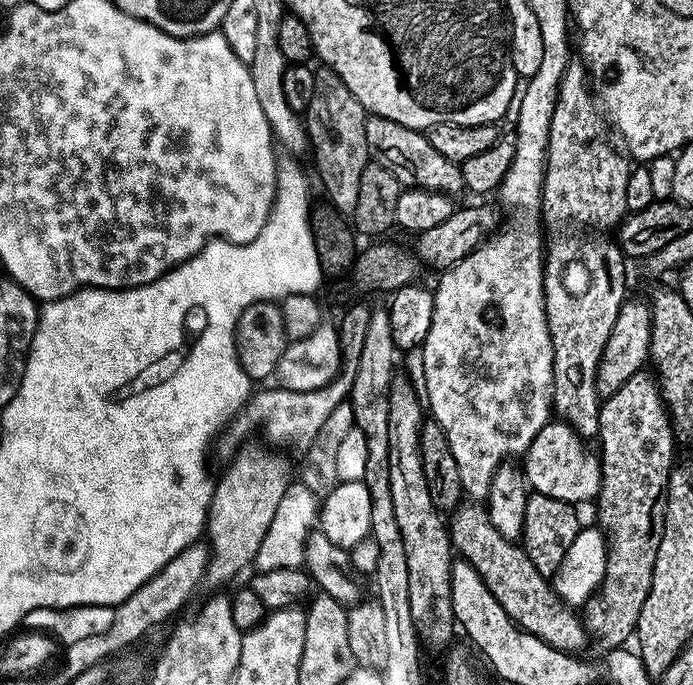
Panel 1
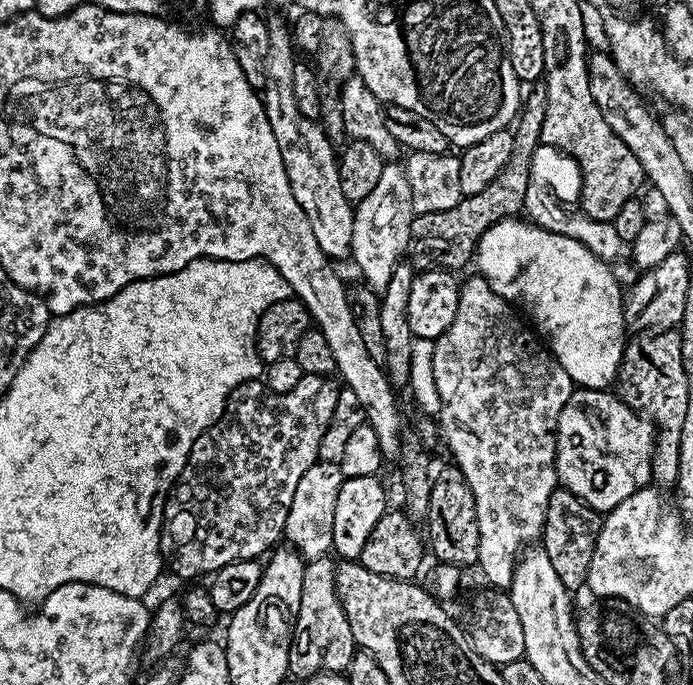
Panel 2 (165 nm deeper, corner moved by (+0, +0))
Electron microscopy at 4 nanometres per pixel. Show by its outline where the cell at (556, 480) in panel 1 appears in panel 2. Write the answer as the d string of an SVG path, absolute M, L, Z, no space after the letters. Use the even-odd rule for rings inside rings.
M577 387L558 414L556 479L595 512L607 514L618 502L653 479L652 452L656 429L651 420L623 404L612 390Z

